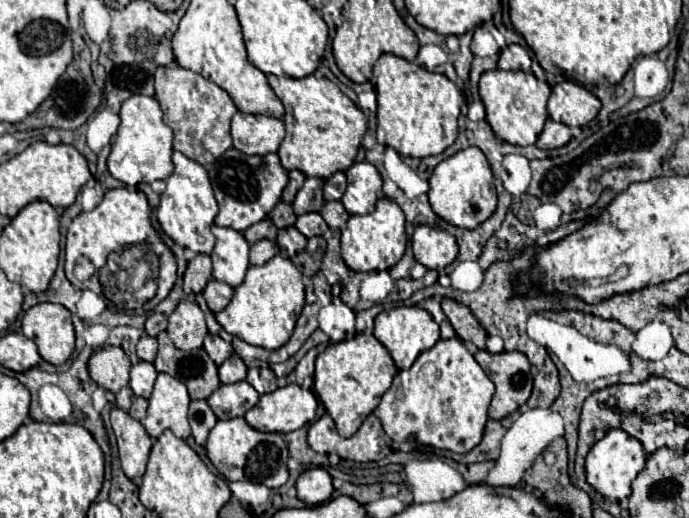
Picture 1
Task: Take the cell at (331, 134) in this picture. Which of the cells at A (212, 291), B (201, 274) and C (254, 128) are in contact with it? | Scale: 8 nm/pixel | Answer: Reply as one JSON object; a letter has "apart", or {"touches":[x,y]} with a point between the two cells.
{"A":"apart","B":"apart","C":{"touches":[284,135]}}

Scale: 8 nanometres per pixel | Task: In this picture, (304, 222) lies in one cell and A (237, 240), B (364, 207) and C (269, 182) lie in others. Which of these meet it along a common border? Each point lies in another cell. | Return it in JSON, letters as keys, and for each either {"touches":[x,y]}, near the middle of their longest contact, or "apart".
{"A":"apart","B":"apart","C":"apart"}

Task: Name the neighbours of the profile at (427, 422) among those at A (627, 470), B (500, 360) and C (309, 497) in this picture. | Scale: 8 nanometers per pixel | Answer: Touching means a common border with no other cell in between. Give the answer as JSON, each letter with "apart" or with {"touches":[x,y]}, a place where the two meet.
{"A":"apart","B":{"touches":[489,379]},"C":"apart"}

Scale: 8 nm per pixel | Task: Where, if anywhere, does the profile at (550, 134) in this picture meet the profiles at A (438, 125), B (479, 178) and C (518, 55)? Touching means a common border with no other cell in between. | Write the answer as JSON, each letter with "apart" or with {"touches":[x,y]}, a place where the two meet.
{"A":"apart","B":"apart","C":"apart"}

